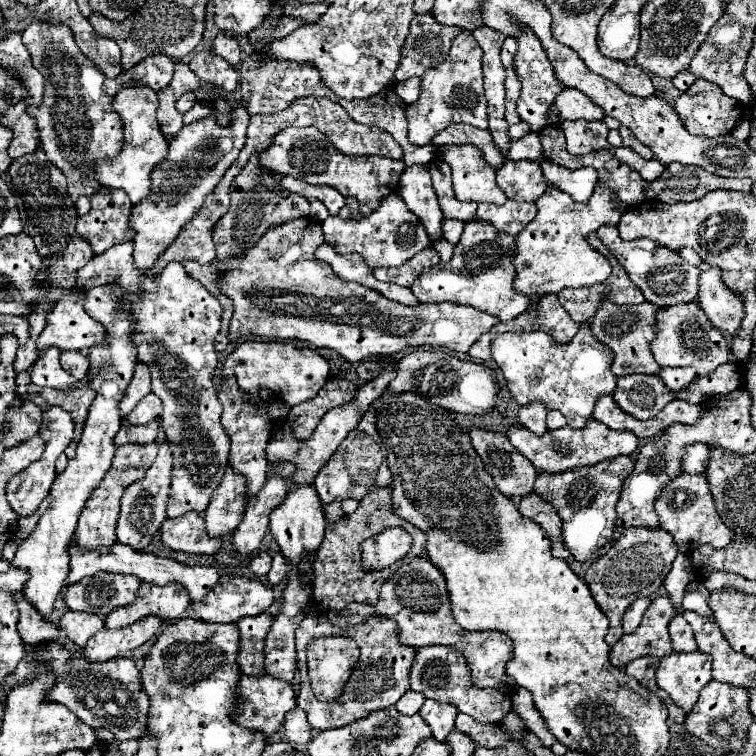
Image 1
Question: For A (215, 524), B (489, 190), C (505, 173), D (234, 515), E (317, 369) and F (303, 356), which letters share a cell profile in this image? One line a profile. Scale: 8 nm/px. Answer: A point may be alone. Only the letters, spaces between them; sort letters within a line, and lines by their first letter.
A D
B
C
E F

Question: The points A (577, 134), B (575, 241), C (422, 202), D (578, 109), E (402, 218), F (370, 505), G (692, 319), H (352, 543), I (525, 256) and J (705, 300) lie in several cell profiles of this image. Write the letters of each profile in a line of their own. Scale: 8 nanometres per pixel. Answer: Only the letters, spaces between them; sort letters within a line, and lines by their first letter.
A
B I
C
D
E
F H
G
J

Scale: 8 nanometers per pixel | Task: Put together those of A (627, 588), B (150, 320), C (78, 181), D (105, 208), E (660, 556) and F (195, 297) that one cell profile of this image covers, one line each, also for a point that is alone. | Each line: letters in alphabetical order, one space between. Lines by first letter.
A E
B F
C
D

